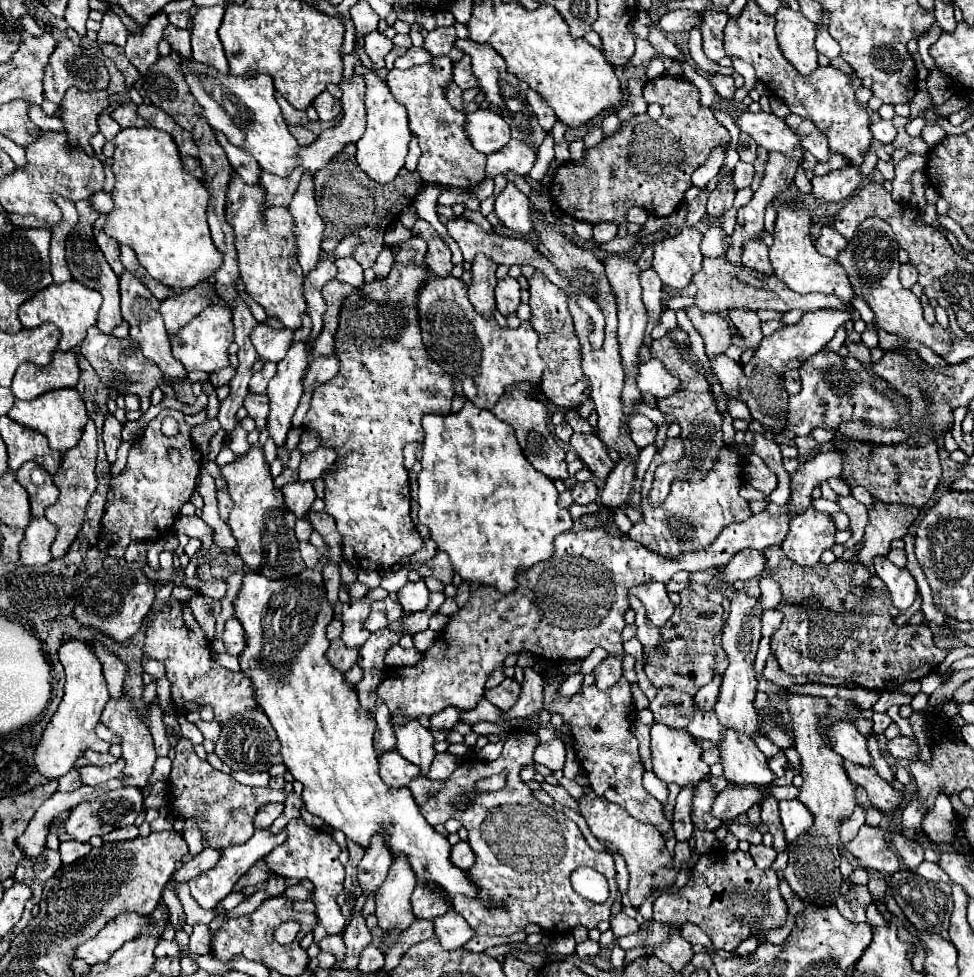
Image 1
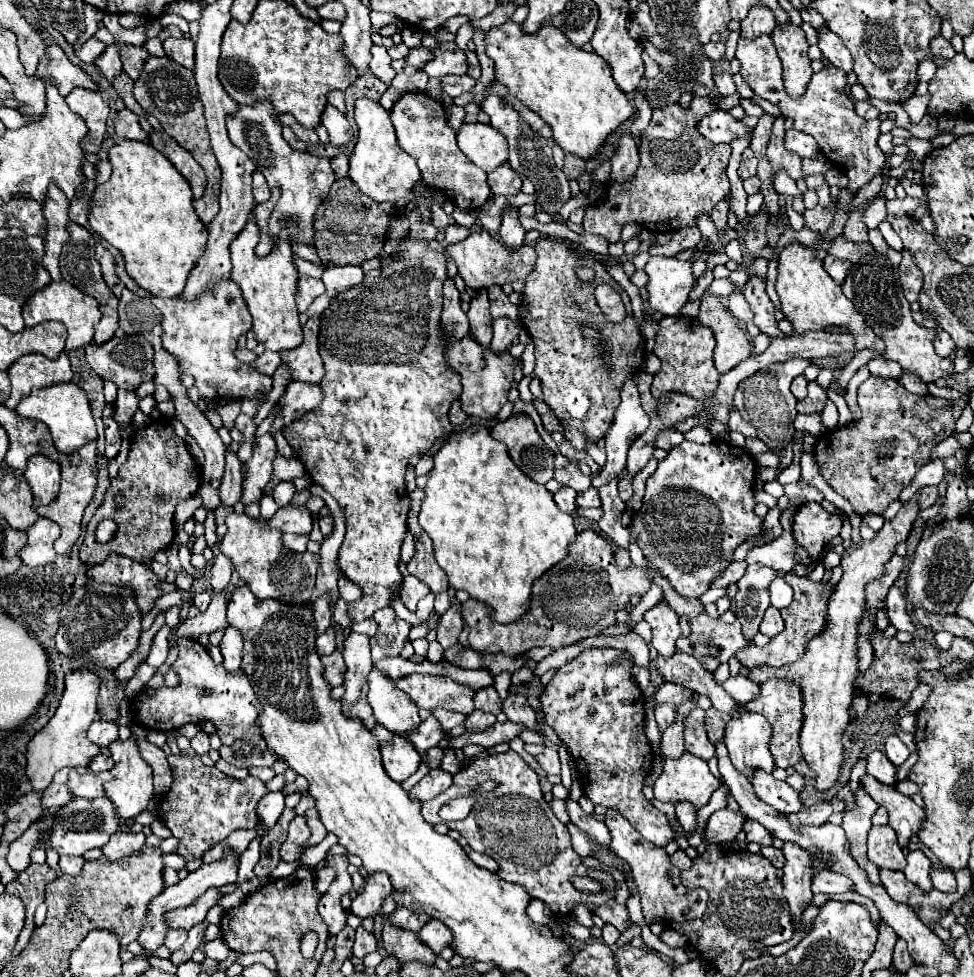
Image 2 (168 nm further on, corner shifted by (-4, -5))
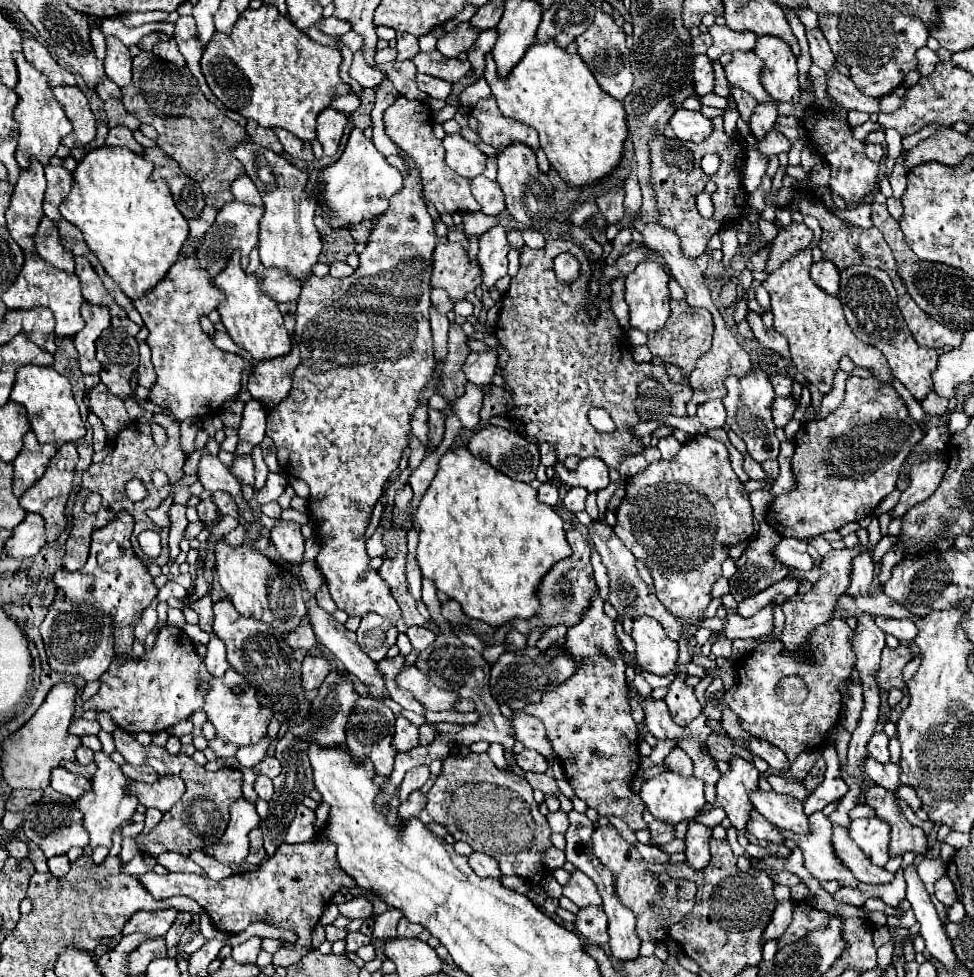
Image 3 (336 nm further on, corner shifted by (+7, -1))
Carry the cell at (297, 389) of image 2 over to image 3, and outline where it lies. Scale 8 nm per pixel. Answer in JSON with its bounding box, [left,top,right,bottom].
[234,399,266,455]

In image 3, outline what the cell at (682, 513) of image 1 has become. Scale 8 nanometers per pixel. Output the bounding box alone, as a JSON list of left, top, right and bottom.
[614,435,752,725]

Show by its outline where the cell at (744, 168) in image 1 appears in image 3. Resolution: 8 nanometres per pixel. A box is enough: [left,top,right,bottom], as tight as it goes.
[742,149,768,193]

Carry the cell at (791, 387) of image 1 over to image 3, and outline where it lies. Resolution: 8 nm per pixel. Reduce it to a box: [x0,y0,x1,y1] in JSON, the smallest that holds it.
[770,375,792,397]

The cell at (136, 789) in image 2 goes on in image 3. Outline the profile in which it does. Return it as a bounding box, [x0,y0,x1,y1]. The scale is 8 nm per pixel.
[76,751,138,849]

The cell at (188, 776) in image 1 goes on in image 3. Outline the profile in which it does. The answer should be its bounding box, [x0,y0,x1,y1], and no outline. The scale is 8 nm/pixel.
[112,729,242,857]

